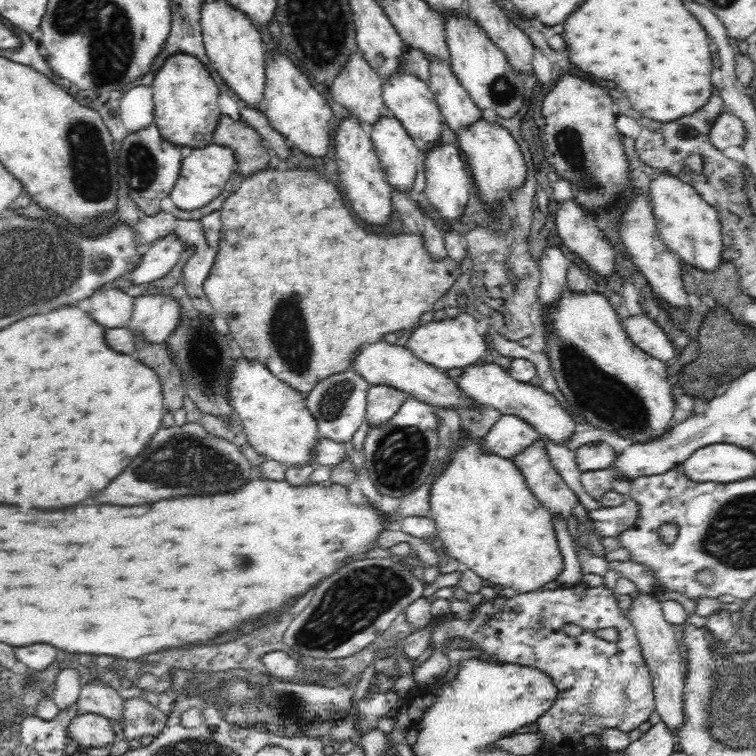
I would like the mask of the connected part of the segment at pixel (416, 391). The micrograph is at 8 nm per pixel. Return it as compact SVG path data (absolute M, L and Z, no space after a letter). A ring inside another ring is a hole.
M383 339L361 344L353 352L353 358L349 360L348 368L362 377L370 385L388 384L408 391L411 396L419 397L420 400L428 401L432 406L468 404L469 401L457 391L456 383L449 378L445 371L432 364L425 363L418 358L411 348L406 345L398 346L390 344Z

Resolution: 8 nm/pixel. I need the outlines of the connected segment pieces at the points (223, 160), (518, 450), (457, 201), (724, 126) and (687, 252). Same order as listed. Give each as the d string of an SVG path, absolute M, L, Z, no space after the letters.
M209 141L205 145L188 148L183 157L180 175L170 196L180 209L189 211L203 207L224 190L224 185L230 177L232 178L238 167L236 153L226 143Z
M503 415L486 435L488 447L502 456L513 459L539 442L540 431L536 425L516 415Z
M452 142L431 143L428 152L423 151L423 153L424 172L426 173L425 195L440 216L450 223L462 214L464 206L468 202L470 190L472 190L472 182L476 182L475 178L472 178L472 174L468 170L469 164L466 164L462 150L458 146L454 146Z
M736 114L720 116L711 133L711 142L721 151L732 146L744 147L749 131L746 123Z
M668 169L661 170L660 174L651 181L649 186L649 199L659 233L669 249L678 252L681 260L698 268L704 270L716 268L722 260L722 248L724 246L718 209L708 203L708 201L700 195L696 187L693 187L692 184L689 184L686 180L683 180L682 177L677 176Z

